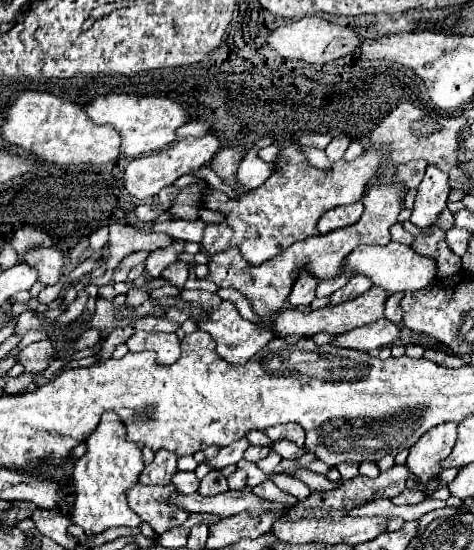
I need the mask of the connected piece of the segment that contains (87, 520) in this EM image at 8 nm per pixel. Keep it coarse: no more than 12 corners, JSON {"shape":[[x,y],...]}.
{"shape":[[114,412],[74,462],[72,522],[86,534],[142,520],[126,504],[144,468]]}

